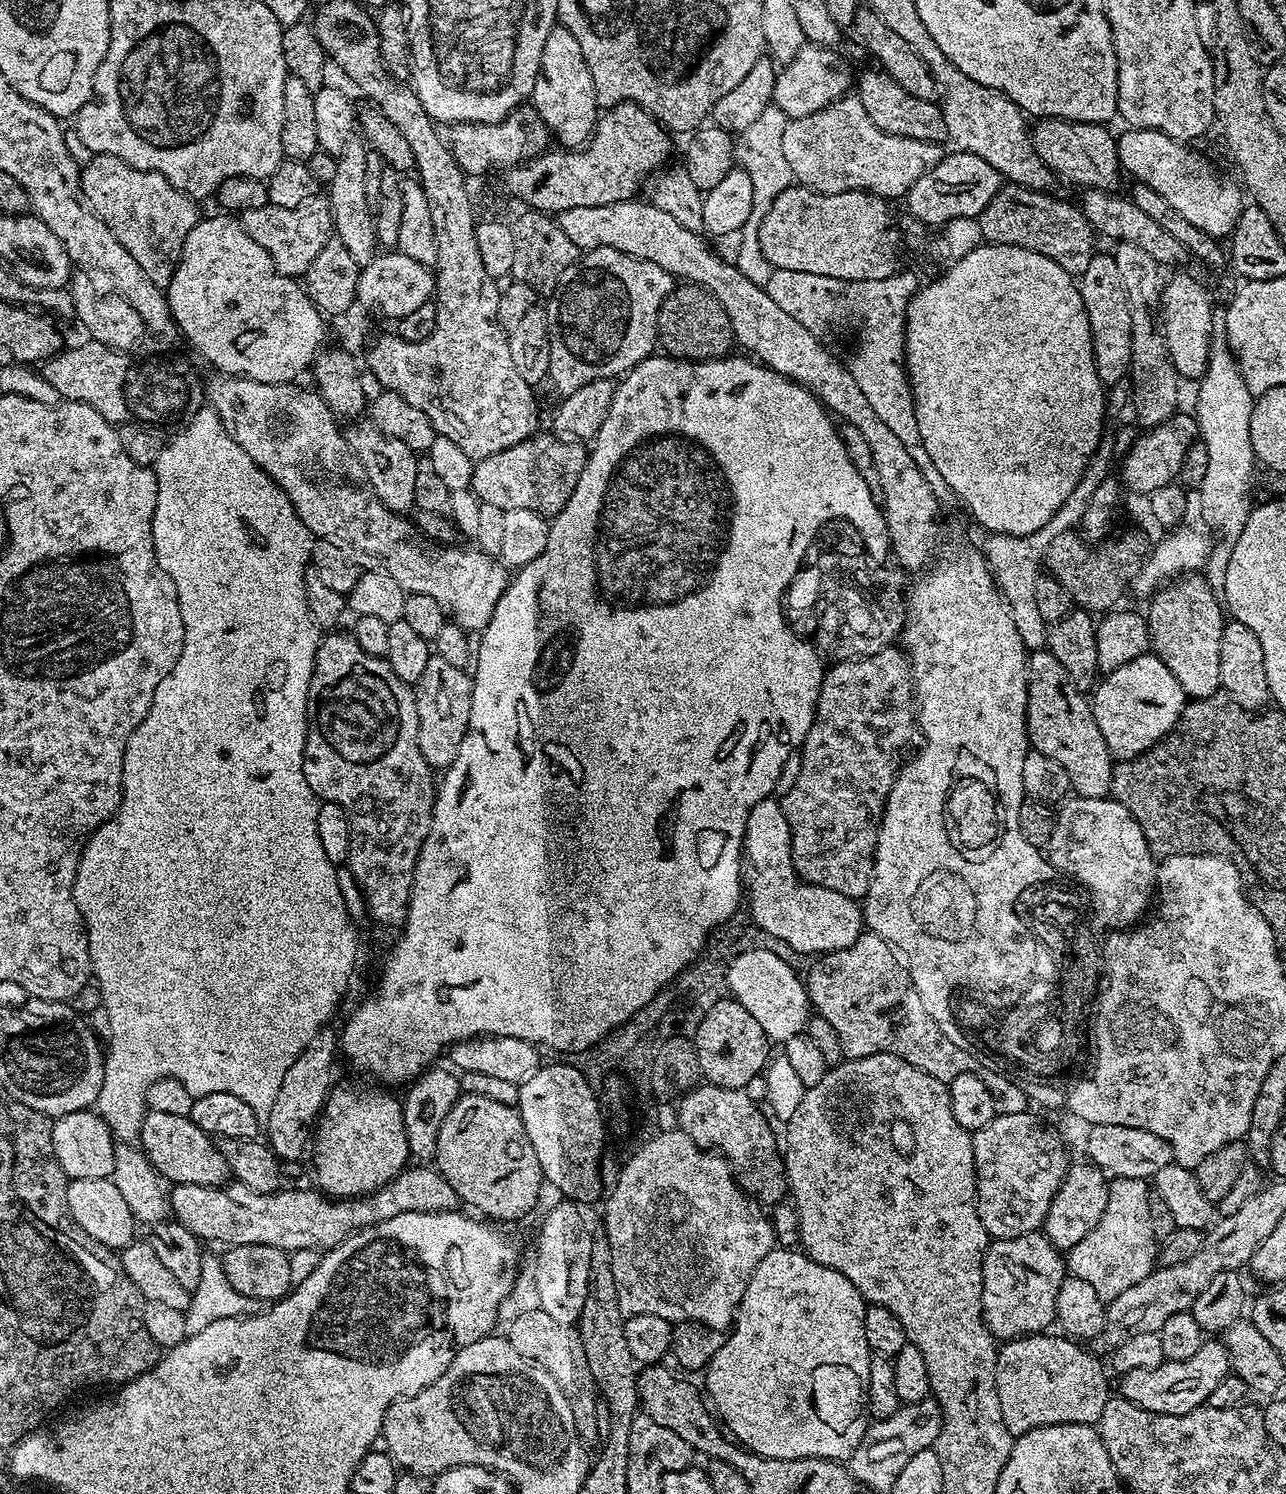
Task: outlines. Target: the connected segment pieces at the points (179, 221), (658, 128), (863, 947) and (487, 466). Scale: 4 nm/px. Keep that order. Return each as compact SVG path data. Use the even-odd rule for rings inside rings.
M93 155L89 164L83 165L80 174L80 188L84 191L84 198L89 208L95 212L97 218L106 222L106 226L130 250L130 258L142 266L146 278L154 282L154 286L167 290L174 278L174 270L180 264L180 255L186 242L186 234L194 230L194 226L202 219L197 201L178 190L168 179L157 172L138 170L126 162L113 156Z
M621 102L605 112L608 113L599 117L594 135L587 141L586 147L569 151L565 164L556 150L548 150L547 159L532 168L538 187L527 203L535 211L561 214L572 207L631 201L637 195L635 192L639 190L640 183L655 168L667 162L672 152L669 129L653 113L633 102ZM563 168L565 176L560 176Z
M867 930L860 933L858 939L850 946L842 950L823 953L820 960L812 968L812 973L806 976L806 987L810 997L811 1005L818 1011L822 1019L830 1022L837 1031L838 1038L841 1040L841 1048L844 1050L845 1057L849 1060L866 1058L874 1055L875 1052L889 1052L914 1066L918 1066L926 1074L940 1074L940 1064L932 1064L932 1028L936 1022L930 1014L926 1014L926 1006L910 1004L900 1006L900 994L896 992L880 992L886 990L884 986L884 974L888 972L888 962L886 962L884 940L877 932Z
M533 434L496 456L475 461L471 489L480 503L498 506L505 512L534 510L539 516L555 518L575 490L572 484L552 484L552 472L560 472L560 448L564 448L564 472L584 472L580 466L580 452L576 452L576 448L568 452L568 438L556 436Z

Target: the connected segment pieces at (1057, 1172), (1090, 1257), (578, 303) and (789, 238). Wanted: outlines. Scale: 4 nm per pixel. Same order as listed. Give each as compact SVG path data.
M1000 1112L971 1133L976 1171L976 1213L989 1237L1024 1236L1044 1223L1048 1204L1068 1174L1070 1159L1059 1138L1027 1112Z
M1115 1177L1108 1184L1108 1201L1106 1208L1102 1210L1102 1218L1098 1218L1098 1226L1094 1226L1094 1230L1090 1230L1090 1234L1086 1234L1086 1238L1082 1238L1082 1242L1078 1242L1078 1246L1074 1246L1067 1253L1067 1271L1089 1284L1094 1289L1094 1294L1098 1294L1101 1302L1111 1302L1114 1298L1118 1298L1122 1290L1130 1290L1134 1282L1142 1282L1142 1278L1146 1278L1154 1270L1154 1261L1158 1256L1158 1237L1152 1231L1149 1195L1150 1184L1147 1179Z
M593 248L571 264L560 276L556 291L547 297L546 303L550 342L548 376L561 388L561 393L573 392L595 380L619 377L653 355L658 344L656 323L660 304L672 293L673 287L674 276L662 266L614 248Z
M793 184L774 200L770 211L760 223L757 232L758 250L762 256L788 268L802 268L826 276L878 277L884 276L893 266L893 251L897 227L889 226L887 204L881 197L867 192L839 192L834 195L815 192L801 184Z

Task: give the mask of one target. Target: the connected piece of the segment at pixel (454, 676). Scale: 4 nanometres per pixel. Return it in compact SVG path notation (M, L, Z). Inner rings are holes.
M429 655L426 668L414 686L416 709L418 710L418 746L433 770L449 768L454 762L458 746L468 729L470 706L472 705L472 676L446 658Z

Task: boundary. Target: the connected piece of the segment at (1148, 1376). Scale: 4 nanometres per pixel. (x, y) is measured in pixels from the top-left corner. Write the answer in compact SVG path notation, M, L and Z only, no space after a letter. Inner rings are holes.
M1209 1339L1194 1354L1194 1358L1185 1360L1165 1360L1150 1370L1130 1370L1119 1377L1119 1395L1142 1410L1150 1410L1158 1414L1174 1414L1181 1416L1190 1410L1207 1405L1214 1386L1229 1375L1230 1361L1228 1352L1219 1339Z

